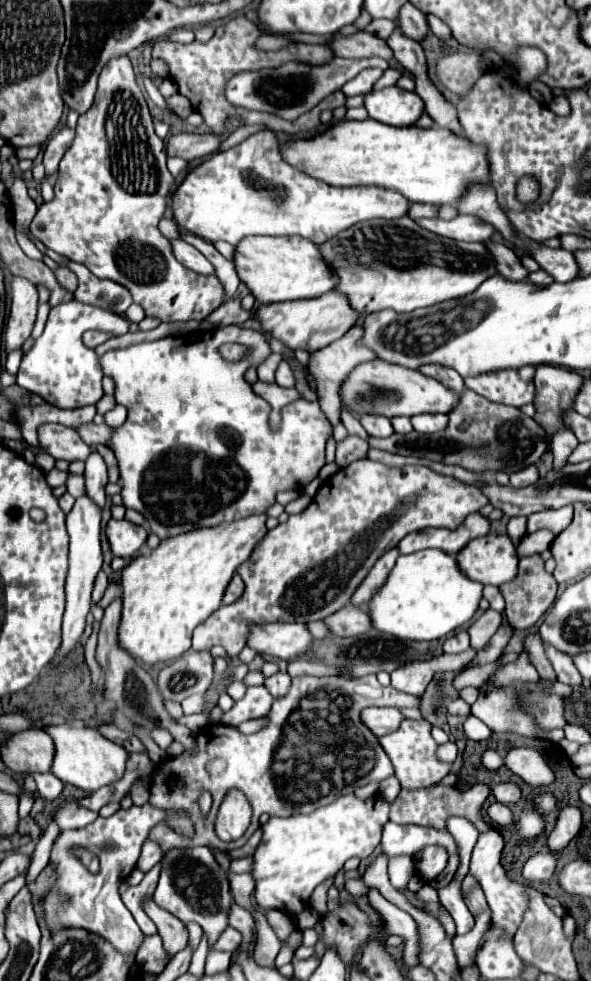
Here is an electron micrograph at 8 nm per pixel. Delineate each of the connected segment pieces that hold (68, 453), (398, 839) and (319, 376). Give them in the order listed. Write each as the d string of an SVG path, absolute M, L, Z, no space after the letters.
M46 425L40 431L40 447L50 453L56 461L64 459L68 463L72 461L86 461L92 453L92 449L82 441L82 437L62 425Z
M388 821L384 825L380 849L388 859L398 857L398 855L414 857L418 851L422 851L428 845L440 845L440 847L456 853L454 839L448 835L448 831L434 831L430 827L398 825L392 821Z
M358 321L358 327L354 327L354 331L348 331L342 339L338 339L338 343L330 343L330 347L324 347L322 351L316 351L310 355L310 373L314 375L316 383L318 383L318 403L322 407L322 411L326 413L326 417L330 419L330 423L334 425L340 415L340 387L342 387L342 379L346 379L350 375L350 371L366 361L376 359L376 353L372 349L368 349L366 345L360 345L364 331L362 331L362 321Z

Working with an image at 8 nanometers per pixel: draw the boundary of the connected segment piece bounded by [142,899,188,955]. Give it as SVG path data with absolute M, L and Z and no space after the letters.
M144 899L142 909L154 921L154 925L158 927L158 935L164 941L166 953L176 955L178 951L182 951L182 947L186 947L188 931L186 931L184 923L180 919L176 919L174 915L170 915L162 907L158 907L152 899Z

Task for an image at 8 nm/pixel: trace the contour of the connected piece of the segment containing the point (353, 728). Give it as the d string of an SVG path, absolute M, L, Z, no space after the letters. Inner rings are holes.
M300 675L292 679L288 695L274 699L268 723L258 733L244 735L235 727L206 725L196 735L198 753L194 757L182 753L174 759L166 759L158 765L156 777L150 785L150 803L166 809L170 815L176 811L190 813L194 823L194 835L176 835L166 821L158 823L150 831L150 839L158 841L162 851L170 847L206 845L220 851L232 851L242 847L250 835L258 829L258 817L262 813L276 817L290 817L310 813L338 795L354 793L358 787L370 781L382 781L394 773L392 763L382 749L378 737L362 723L360 711L372 705L400 705L418 709L420 697L382 687L376 675L360 679L342 677L310 677ZM206 789L212 793L212 809L202 823L198 811L198 795ZM228 789L240 789L252 805L252 823L248 831L232 843L224 843L214 833L214 821L218 807Z

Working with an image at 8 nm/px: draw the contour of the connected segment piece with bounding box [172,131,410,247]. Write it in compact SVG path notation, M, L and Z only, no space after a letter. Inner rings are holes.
M258 131L244 139L240 145L214 153L202 165L186 175L182 185L172 195L174 219L184 231L190 231L210 243L226 241L238 245L244 237L252 235L300 235L314 243L326 243L336 237L340 231L368 219L396 219L406 215L410 203L396 191L382 191L376 187L332 187L324 181L318 181L304 171L292 167L284 161L280 141L274 131Z

